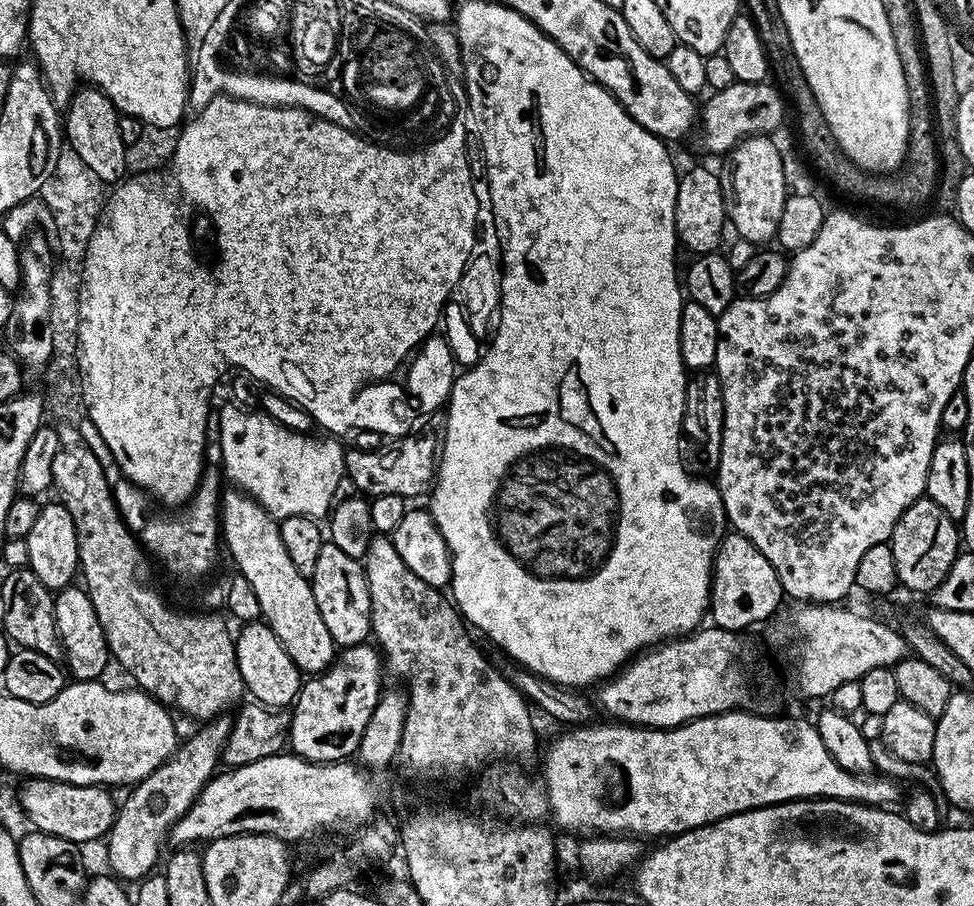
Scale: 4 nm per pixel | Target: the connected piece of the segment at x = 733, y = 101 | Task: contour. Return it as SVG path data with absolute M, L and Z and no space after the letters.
M737 80L726 86L726 90L712 92L709 97L698 112L698 132L701 146L716 156L731 152L747 136L776 134L784 120L786 101L781 89L772 82L751 84Z

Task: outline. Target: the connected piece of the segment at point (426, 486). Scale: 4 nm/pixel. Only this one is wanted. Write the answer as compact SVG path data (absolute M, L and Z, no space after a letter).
M401 436L389 448L352 448L345 451L347 479L357 493L371 498L382 494L398 494L405 498L420 496L431 489L438 467L438 440L432 436Z

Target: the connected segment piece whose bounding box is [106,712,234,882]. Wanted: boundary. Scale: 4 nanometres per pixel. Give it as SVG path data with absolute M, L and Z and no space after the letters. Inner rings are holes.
M224 713L199 725L197 734L192 735L186 743L179 745L176 754L172 755L158 770L148 775L146 779L131 787L128 798L119 805L117 816L106 838L108 843L108 862L111 873L124 882L138 882L149 875L160 856L162 844L171 833L173 825L181 820L195 802L198 793L209 783L221 763L229 734L232 732L234 718L231 713Z

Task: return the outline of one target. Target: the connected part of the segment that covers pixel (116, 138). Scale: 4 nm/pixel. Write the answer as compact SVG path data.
M91 86L77 87L62 116L62 132L67 147L68 144L72 147L73 154L81 160L80 164L91 171L95 179L104 181L108 186L125 179L129 171L129 149L122 138L122 130L118 130L120 118L121 113L117 112L114 102L110 102L105 92Z

